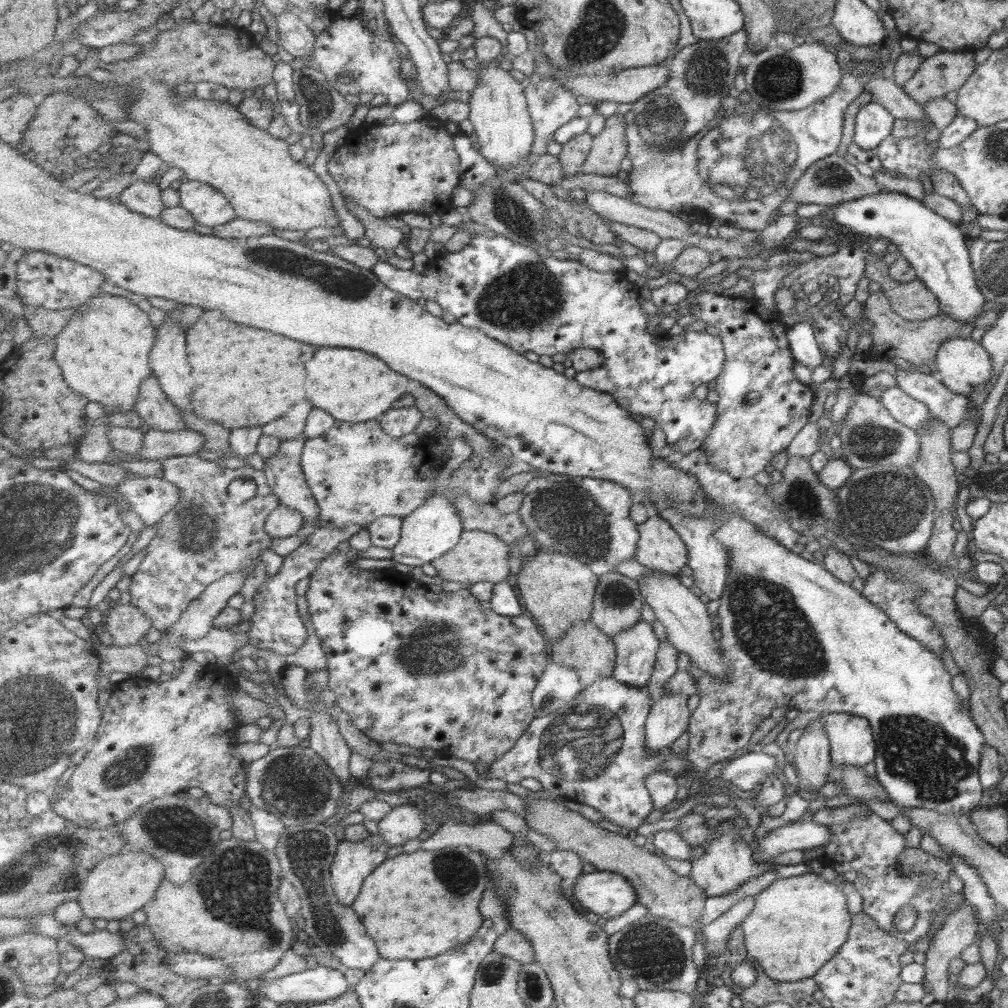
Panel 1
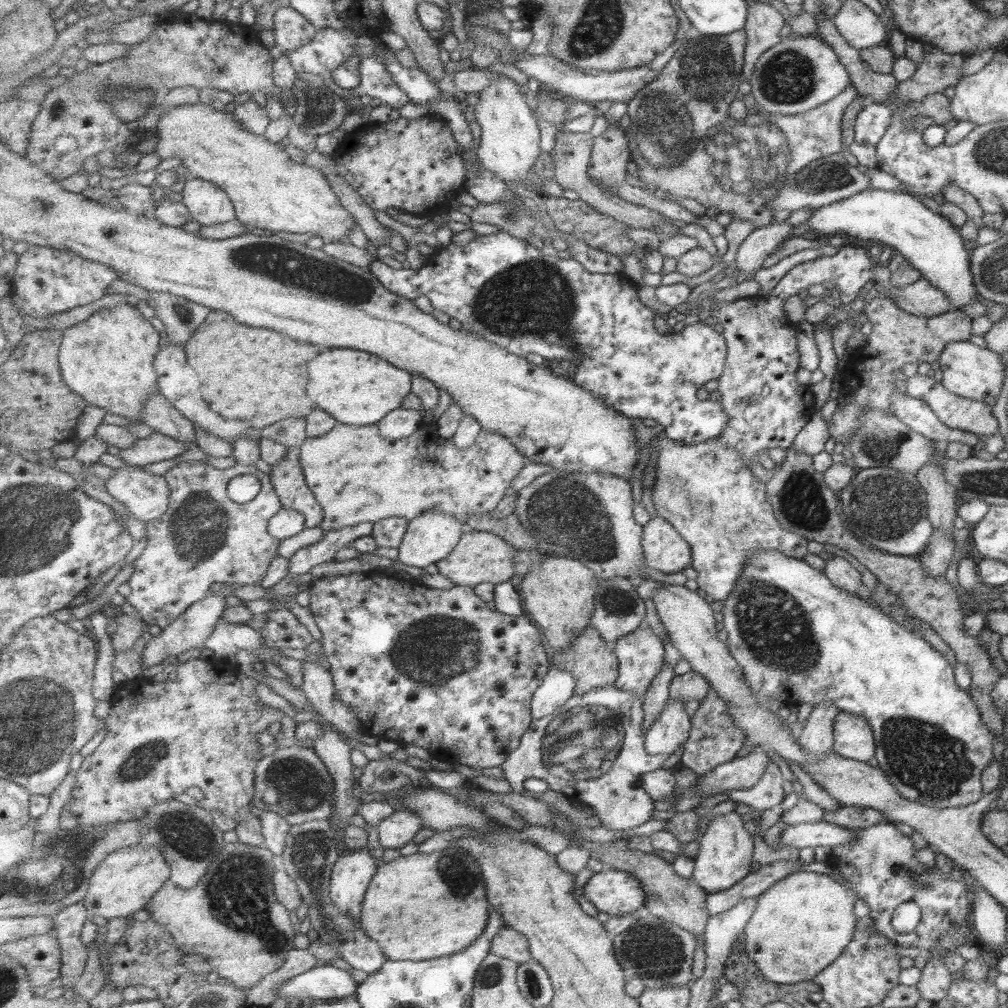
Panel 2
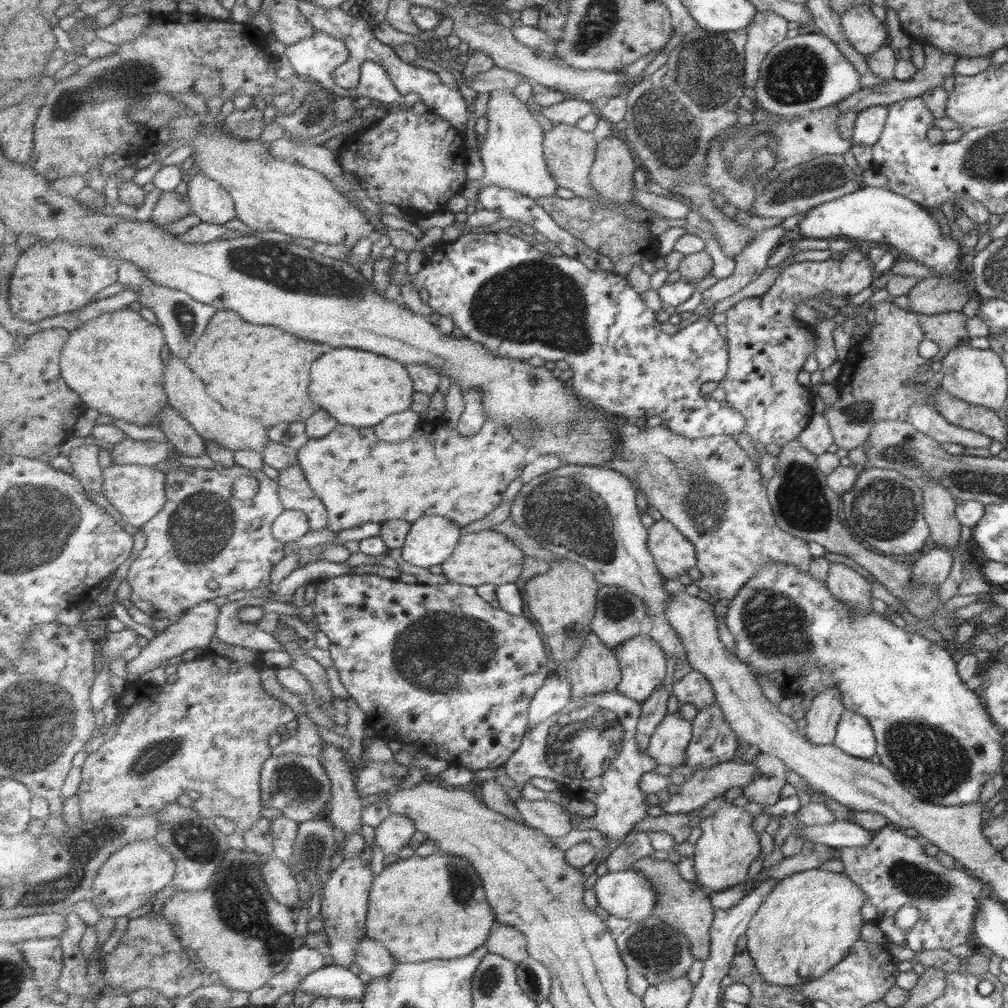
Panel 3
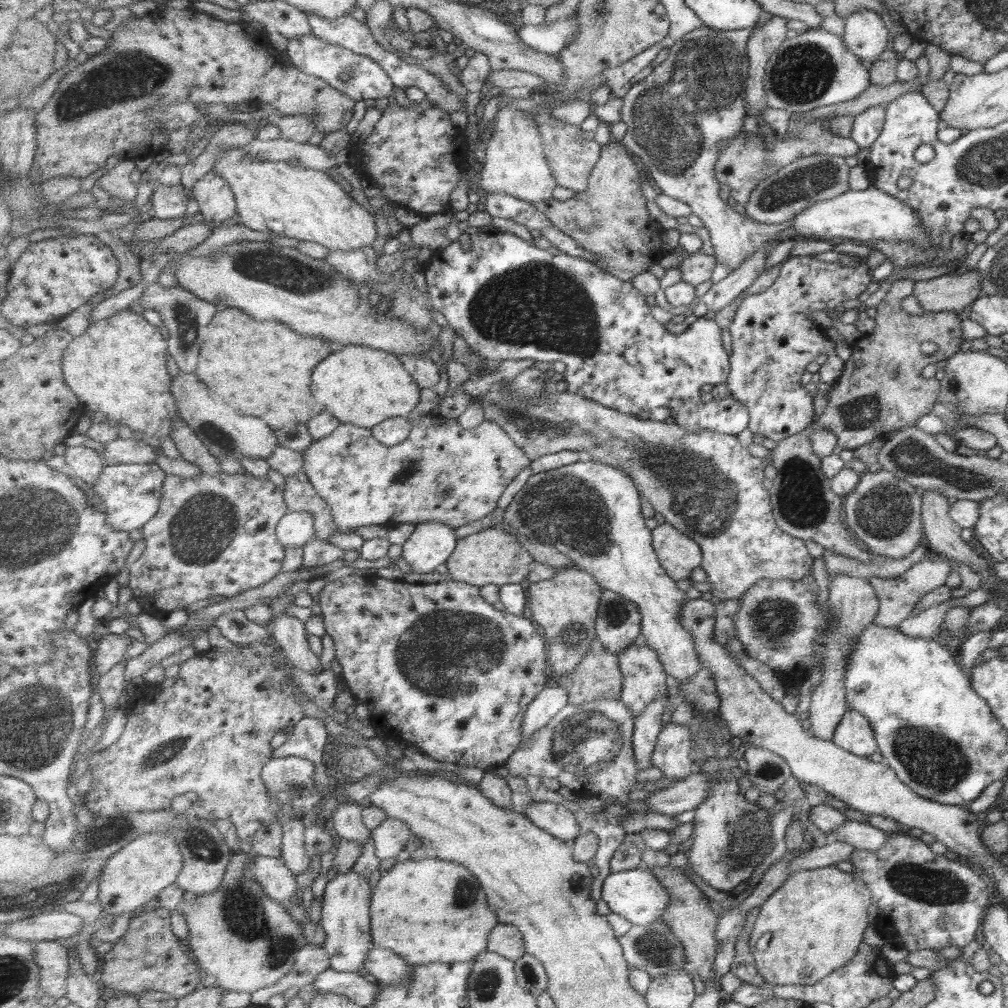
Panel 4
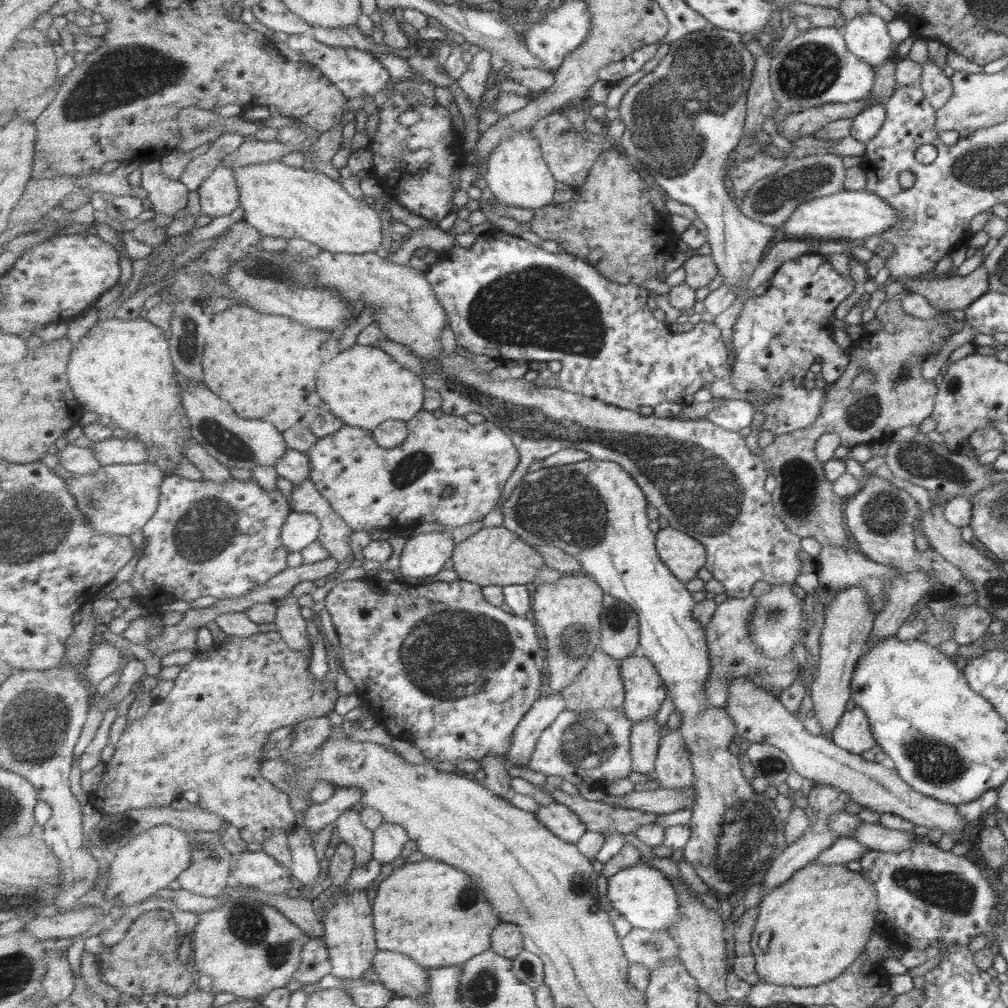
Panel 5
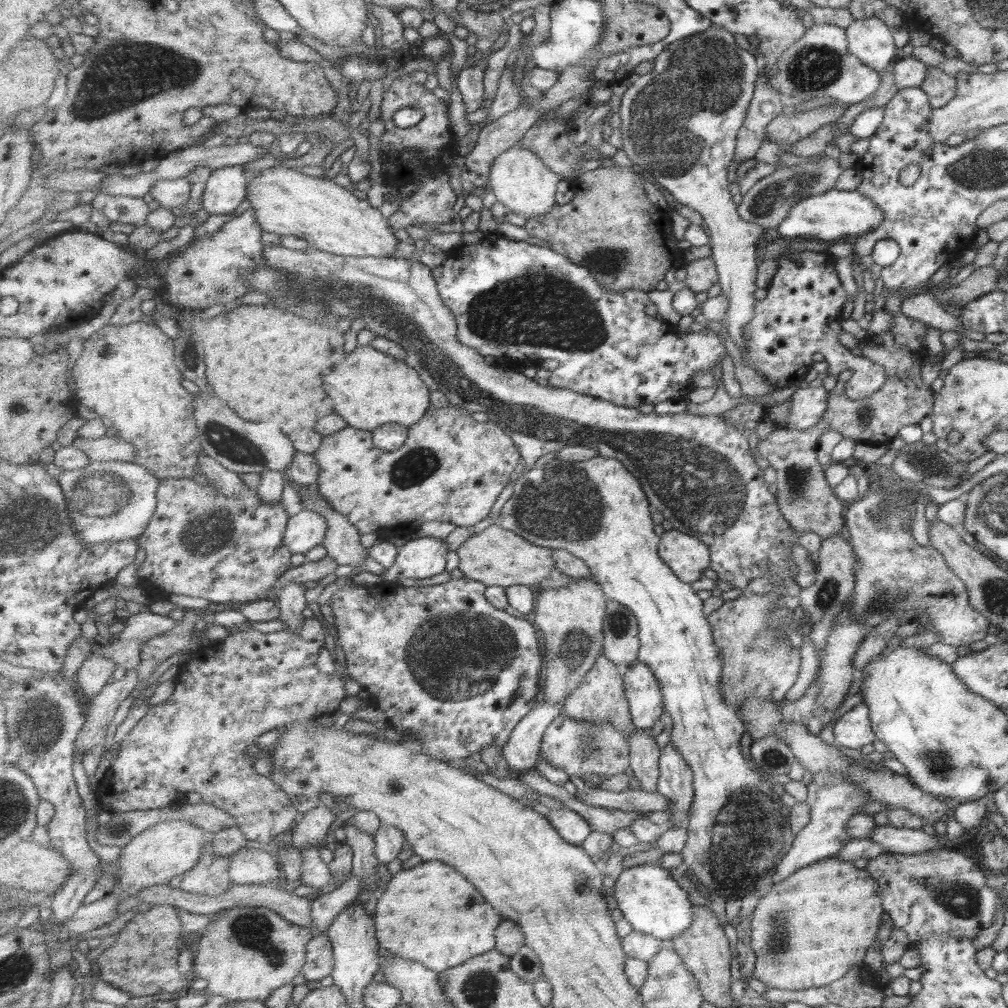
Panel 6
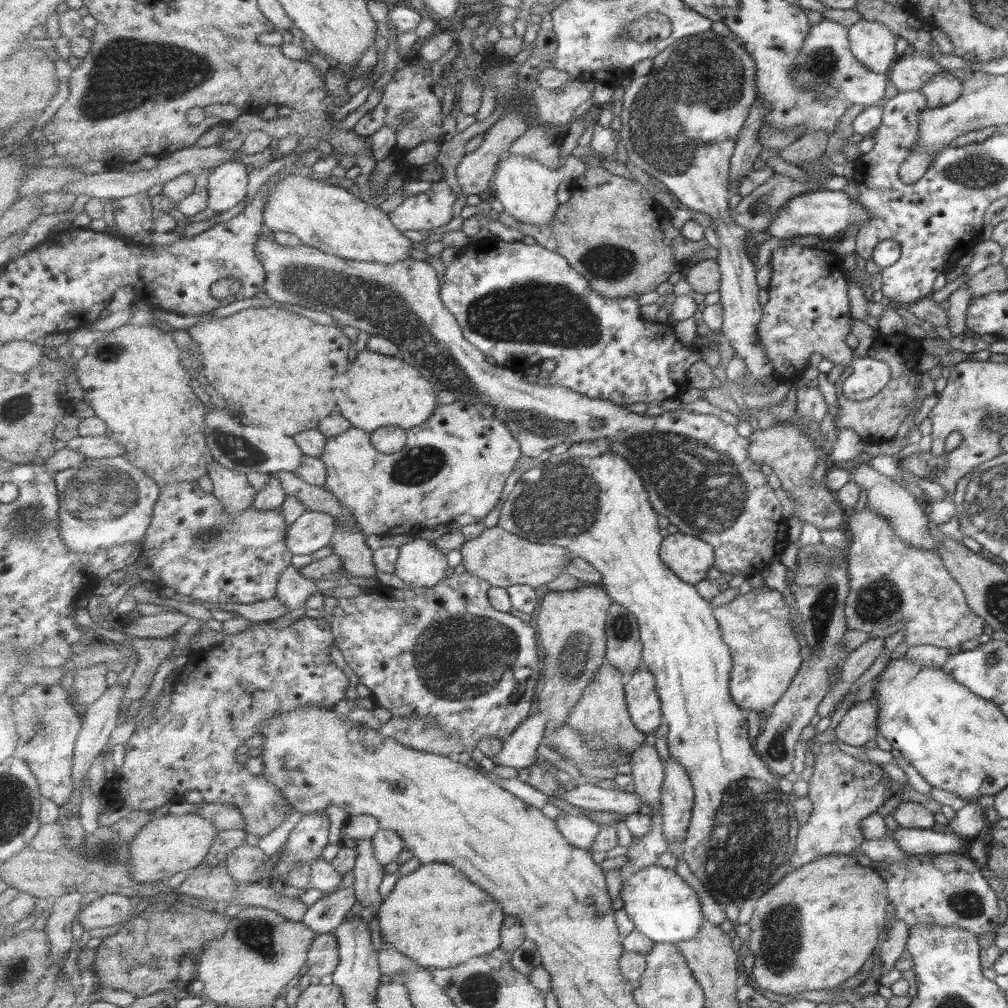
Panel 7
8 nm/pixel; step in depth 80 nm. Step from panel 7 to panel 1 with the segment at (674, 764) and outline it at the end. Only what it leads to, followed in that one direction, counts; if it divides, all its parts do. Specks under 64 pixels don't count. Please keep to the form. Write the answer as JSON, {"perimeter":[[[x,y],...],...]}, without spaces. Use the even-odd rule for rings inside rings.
{"perimeter":[[[665,694],[652,706],[646,722],[646,744],[657,752],[669,751],[669,746],[690,727],[692,713],[687,706],[689,695]]]}

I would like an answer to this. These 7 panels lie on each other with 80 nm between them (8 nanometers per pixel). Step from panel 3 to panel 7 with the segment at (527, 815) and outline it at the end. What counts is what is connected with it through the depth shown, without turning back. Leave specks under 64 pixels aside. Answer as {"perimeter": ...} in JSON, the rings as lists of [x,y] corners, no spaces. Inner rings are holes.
{"perimeter":[[[563,813],[556,818],[559,831],[568,839],[572,846],[580,847],[590,853],[596,848],[597,836],[601,826],[586,816],[573,816]]]}

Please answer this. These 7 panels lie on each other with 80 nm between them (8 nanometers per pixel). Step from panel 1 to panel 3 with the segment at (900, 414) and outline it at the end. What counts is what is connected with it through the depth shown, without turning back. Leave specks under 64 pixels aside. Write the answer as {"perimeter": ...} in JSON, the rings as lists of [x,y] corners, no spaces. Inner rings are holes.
{"perimeter":[[[911,404],[907,412],[907,423],[912,424],[915,430],[922,432],[938,442],[941,446],[944,442],[954,442],[967,448],[988,448],[991,438],[978,432],[965,430],[953,426],[931,407]]]}

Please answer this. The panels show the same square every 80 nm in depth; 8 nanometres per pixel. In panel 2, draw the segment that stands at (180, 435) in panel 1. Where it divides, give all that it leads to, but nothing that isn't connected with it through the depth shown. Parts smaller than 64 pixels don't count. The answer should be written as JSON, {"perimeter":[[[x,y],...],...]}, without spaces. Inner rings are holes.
{"perimeter":[[[156,431],[148,437],[137,439],[131,448],[120,449],[119,458],[133,467],[171,460],[187,452],[190,446],[185,441],[178,441],[171,435]]]}

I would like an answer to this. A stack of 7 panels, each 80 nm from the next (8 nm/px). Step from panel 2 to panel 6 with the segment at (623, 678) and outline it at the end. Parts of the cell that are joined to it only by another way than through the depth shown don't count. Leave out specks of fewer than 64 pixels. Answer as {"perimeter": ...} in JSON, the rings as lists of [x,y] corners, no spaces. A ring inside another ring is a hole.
{"perimeter":[[[637,660],[622,669],[626,697],[637,729],[650,729],[665,710],[664,694],[653,669]]]}

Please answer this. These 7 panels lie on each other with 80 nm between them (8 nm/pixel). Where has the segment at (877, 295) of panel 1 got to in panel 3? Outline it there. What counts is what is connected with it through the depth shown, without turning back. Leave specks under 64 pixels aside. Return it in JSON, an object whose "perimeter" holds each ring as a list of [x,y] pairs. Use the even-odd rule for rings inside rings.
{"perimeter":[[[890,301],[873,303],[870,310],[873,312],[874,325],[869,336],[850,348],[840,376],[835,380],[837,400],[821,414],[834,443],[846,450],[860,446],[873,424],[881,420],[907,422],[911,404],[931,407],[933,392],[939,386],[931,382],[917,382],[917,368],[921,365],[938,366],[953,346],[968,345],[971,338],[965,330],[967,317],[961,312],[927,315],[906,311]],[[923,340],[934,342],[939,349],[929,360],[918,355],[917,347]],[[907,380],[911,380],[912,384],[903,386]]]}

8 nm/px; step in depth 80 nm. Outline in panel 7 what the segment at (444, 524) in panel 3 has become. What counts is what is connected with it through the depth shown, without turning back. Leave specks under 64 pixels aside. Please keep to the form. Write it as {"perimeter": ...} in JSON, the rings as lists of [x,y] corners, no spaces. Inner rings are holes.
{"perimeter":[[[415,538],[400,546],[397,575],[408,588],[432,587],[445,579],[449,568],[447,556],[429,539]]]}

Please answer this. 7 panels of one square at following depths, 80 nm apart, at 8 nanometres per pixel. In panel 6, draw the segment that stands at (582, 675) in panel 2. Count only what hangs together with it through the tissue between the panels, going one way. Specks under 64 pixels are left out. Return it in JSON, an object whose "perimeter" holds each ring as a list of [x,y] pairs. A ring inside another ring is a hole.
{"perimeter":[[[604,654],[598,658],[595,666],[588,672],[578,689],[568,696],[563,714],[576,718],[578,721],[585,721],[586,724],[596,724],[597,721],[611,723],[623,731],[625,738],[629,741],[636,732],[630,704],[626,697],[622,669]]]}

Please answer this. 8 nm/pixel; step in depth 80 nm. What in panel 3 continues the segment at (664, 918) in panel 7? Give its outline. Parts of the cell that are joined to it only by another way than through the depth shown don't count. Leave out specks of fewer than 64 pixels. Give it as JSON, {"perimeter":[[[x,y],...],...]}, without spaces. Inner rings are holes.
{"perimeter":[[[627,869],[595,877],[591,883],[599,905],[610,915],[633,922],[645,922],[656,912],[657,893],[651,881],[638,871]]]}

